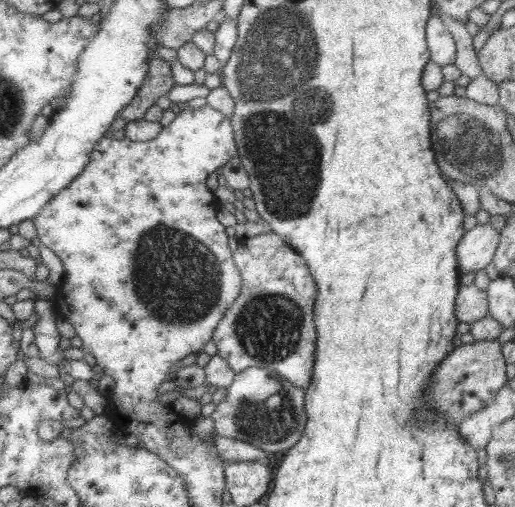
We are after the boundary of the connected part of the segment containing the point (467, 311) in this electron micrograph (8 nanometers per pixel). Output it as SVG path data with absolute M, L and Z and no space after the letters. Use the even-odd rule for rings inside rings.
M474 283L461 286L455 302L455 316L459 323L471 325L489 313L487 292L480 290Z

